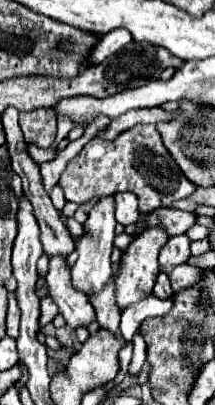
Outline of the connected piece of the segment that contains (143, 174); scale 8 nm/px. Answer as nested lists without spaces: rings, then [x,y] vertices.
[[[155,124],[133,126],[133,130],[121,132],[113,142],[93,138],[67,164],[59,178],[59,186],[63,188],[65,198],[75,204],[85,204],[89,200],[99,200],[129,190],[139,198],[141,214],[163,206],[167,208],[171,202],[187,198],[195,192],[195,186],[183,176],[171,154],[165,150]]]

